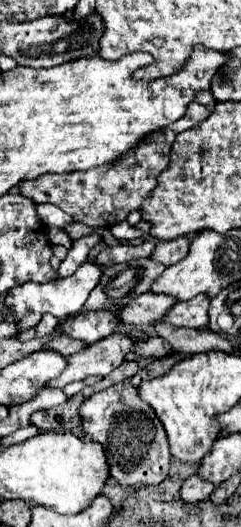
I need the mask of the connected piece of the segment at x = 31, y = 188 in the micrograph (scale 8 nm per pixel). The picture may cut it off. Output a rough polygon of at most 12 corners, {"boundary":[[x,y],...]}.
{"boundary":[[211,92],[177,124],[93,172],[23,180],[21,194],[93,228],[139,210],[177,132],[213,112]]}

